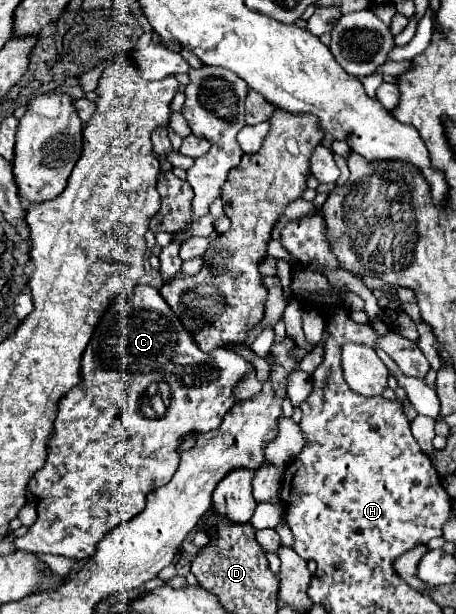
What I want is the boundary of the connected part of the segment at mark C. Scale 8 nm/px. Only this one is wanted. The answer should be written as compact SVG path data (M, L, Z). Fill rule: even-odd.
M138 284L134 288L134 296L130 298L118 298L116 304L110 306L110 310L104 314L104 318L100 320L100 324L96 326L94 330L94 336L90 340L90 344L86 346L86 352L82 356L82 382L70 390L62 400L60 400L60 406L58 406L58 416L54 420L54 432L50 436L50 442L48 442L48 458L46 458L46 464L30 478L28 482L28 492L36 498L36 510L38 510L38 520L34 522L34 526L30 526L28 534L24 538L16 538L16 548L24 548L24 550L30 550L30 552L46 552L46 554L60 554L60 556L66 556L66 558L76 558L76 560L86 560L94 554L94 548L96 544L102 540L102 536L128 522L130 518L134 518L136 514L140 514L144 510L144 504L146 504L146 494L152 492L154 488L170 482L170 478L174 476L176 468L178 468L178 440L186 434L192 434L192 432L208 432L208 430L216 430L220 428L222 424L222 416L238 402L234 398L234 390L236 390L236 384L246 376L254 372L254 366L244 360L242 356L238 356L236 352L230 352L226 348L214 348L210 352L202 352L198 348L198 344L194 342L190 330L184 328L184 324L178 320L178 316L174 316L174 310L166 304L166 300L162 298L162 294L152 288L152 286L144 286L144 284ZM152 382L166 382L170 386L170 402L168 402L168 410L164 416L146 416L144 414L144 404L148 404L148 386Z

